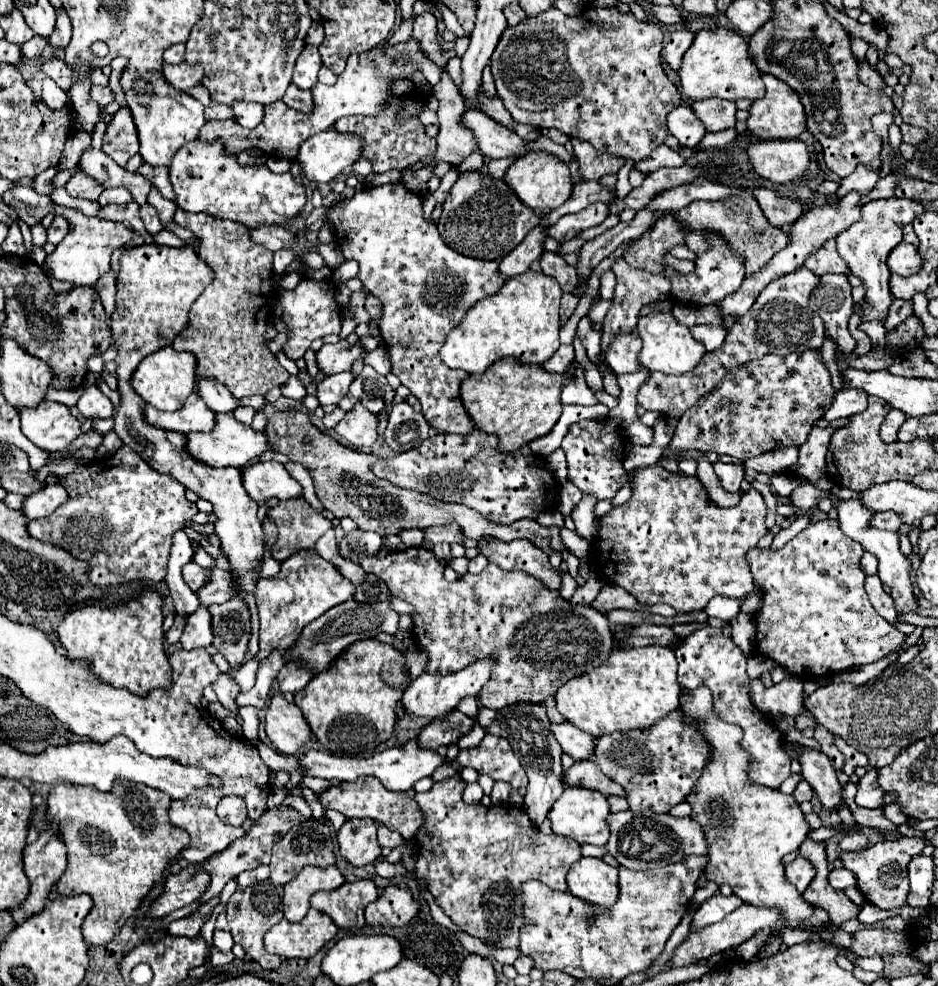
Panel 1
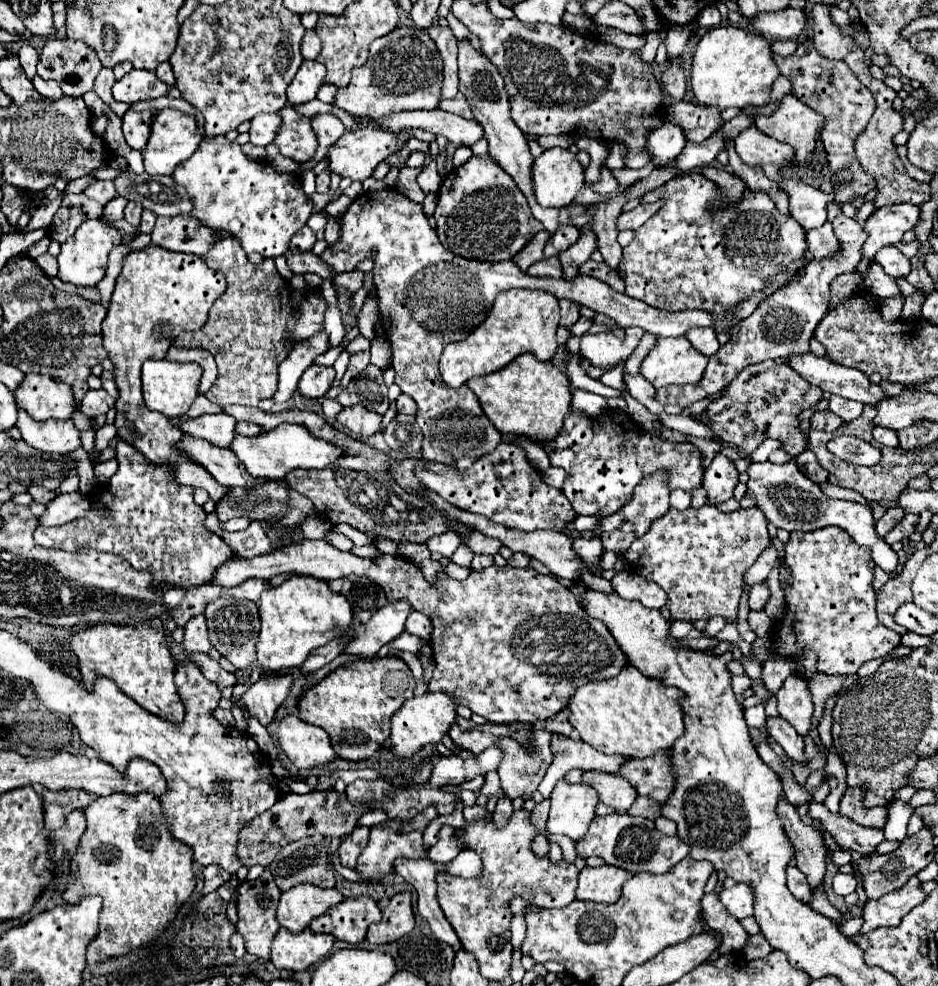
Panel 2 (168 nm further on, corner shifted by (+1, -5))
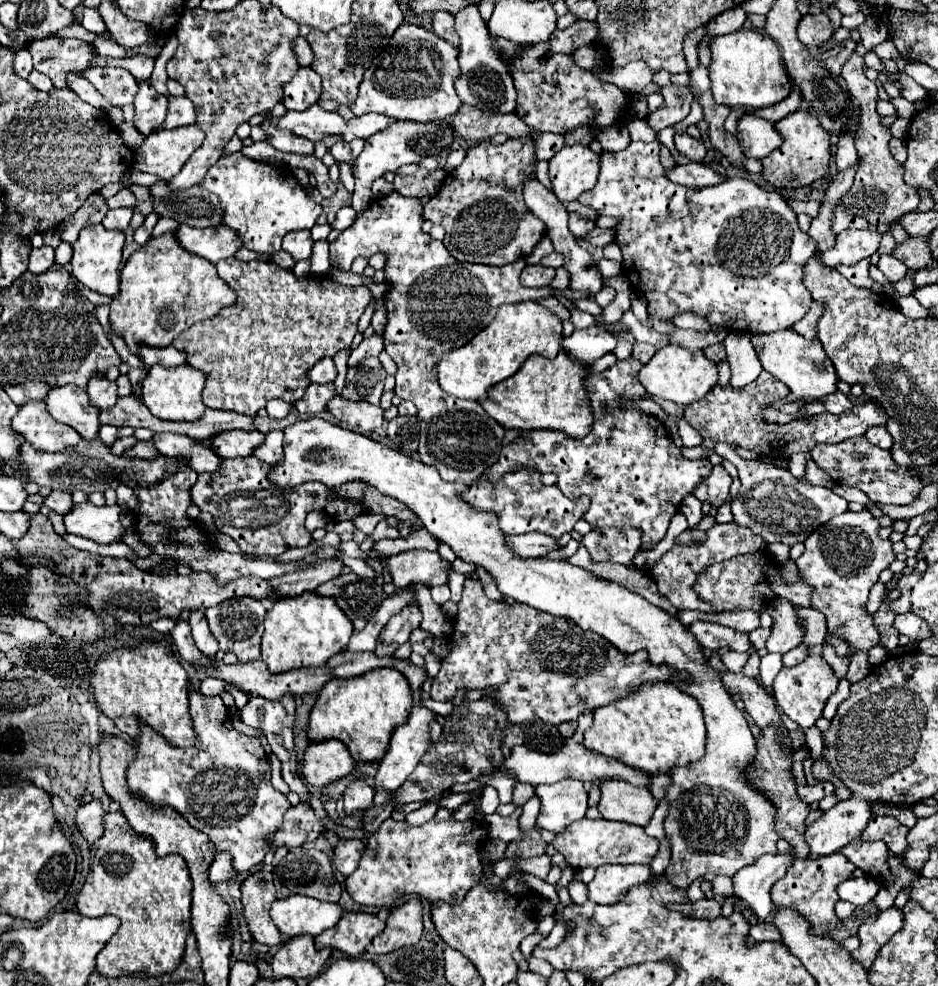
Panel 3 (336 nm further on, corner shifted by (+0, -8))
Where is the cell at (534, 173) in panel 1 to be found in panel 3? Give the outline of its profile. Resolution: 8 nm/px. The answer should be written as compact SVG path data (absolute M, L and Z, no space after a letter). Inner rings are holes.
M582 144L564 146L548 164L552 192L560 202L578 200L582 192L594 188L598 178L598 154Z

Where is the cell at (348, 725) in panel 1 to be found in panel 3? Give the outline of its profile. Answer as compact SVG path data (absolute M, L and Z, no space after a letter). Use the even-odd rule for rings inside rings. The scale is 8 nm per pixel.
M376 668L348 680L330 680L318 692L318 700L310 710L306 734L312 742L336 738L344 742L356 762L380 760L392 736L392 730L406 722L412 710L412 688L394 668Z

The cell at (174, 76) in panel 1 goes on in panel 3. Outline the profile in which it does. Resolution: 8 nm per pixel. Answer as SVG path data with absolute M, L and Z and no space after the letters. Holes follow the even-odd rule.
M96 66L94 70L90 70L90 74L86 74L86 80L90 80L96 86L96 90L102 92L102 96L114 106L132 104L138 92L138 82L126 68Z

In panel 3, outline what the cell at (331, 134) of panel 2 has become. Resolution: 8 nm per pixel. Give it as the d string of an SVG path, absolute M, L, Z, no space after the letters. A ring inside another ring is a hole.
M336 142L334 146L328 148L328 152L338 160L338 162L354 162L354 158L350 156L350 146L346 142Z

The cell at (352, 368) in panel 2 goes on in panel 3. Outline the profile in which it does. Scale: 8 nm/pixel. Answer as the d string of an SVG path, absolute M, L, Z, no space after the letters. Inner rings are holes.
M370 336L370 338L364 338L362 344L358 348L352 350L350 358L348 358L348 366L358 366L364 358L368 356L378 356L380 352L384 350L384 340L380 336Z

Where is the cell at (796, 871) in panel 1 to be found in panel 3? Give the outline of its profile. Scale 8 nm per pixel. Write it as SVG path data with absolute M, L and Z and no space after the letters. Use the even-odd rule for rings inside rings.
M834 852L834 854L830 854L826 858L820 858L820 860L812 860L812 858L800 860L800 858L796 858L792 862L792 866L788 868L786 876L780 878L772 886L772 902L774 902L774 906L786 904L786 908L792 908L792 910L800 912L806 920L812 922L814 932L828 934L838 922L838 918L834 914L834 904L838 902L836 888L838 888L840 882L844 882L846 878L852 876L854 868L856 866L840 852Z

